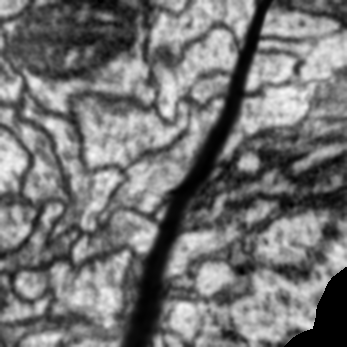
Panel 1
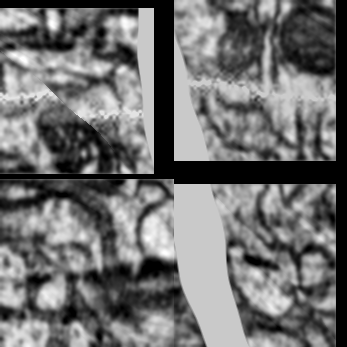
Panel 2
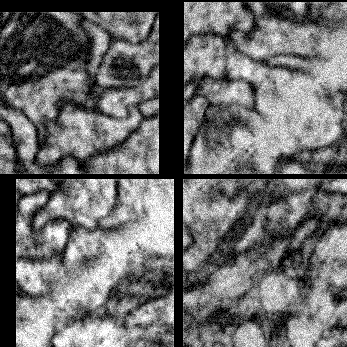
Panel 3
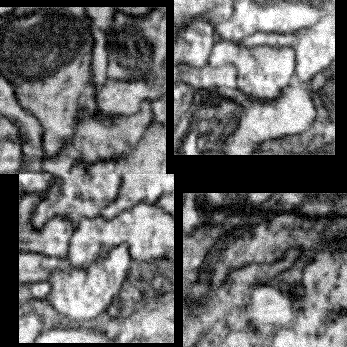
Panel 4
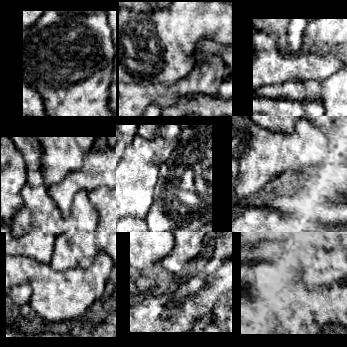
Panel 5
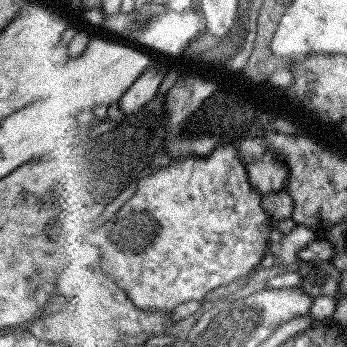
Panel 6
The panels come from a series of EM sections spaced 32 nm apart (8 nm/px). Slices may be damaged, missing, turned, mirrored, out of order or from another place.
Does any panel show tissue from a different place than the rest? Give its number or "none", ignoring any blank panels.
6

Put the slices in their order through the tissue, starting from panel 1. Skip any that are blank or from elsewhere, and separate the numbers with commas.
1, 3, 4, 2, 5

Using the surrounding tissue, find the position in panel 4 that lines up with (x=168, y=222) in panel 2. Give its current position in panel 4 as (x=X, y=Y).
(x=152, y=231)

